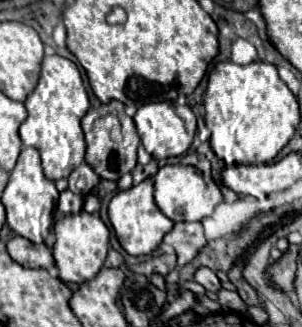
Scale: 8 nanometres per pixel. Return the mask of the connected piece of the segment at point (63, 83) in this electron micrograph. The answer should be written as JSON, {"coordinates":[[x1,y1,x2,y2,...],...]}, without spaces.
{"coordinates":[[45,56,41,62,41,74,35,90,25,100,27,120,19,128,23,146,37,148,43,162,43,172,49,180,67,178,75,166,85,160,85,138,81,130,81,118,89,110,87,90,83,86,79,68,75,62,61,56]]}

